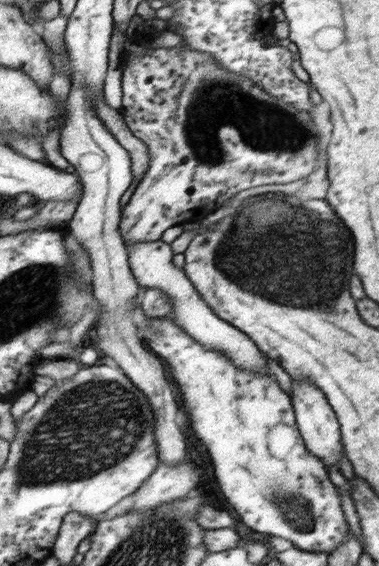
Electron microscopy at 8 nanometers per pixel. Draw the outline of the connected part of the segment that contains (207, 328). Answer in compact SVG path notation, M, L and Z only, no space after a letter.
M165 241L148 242L138 244L137 246L129 246L129 255L131 255L132 269L136 275L136 279L145 291L150 289L165 290L171 300L173 300L172 319L177 320L181 324L181 328L185 328L189 334L193 334L195 338L208 349L214 351L222 351L227 358L231 358L241 370L251 370L251 372L265 372L269 374L268 359L261 354L259 347L248 334L243 333L236 326L231 325L228 321L220 316L209 305L209 302L203 297L199 289L193 284L188 277L185 269L179 269L173 263L173 247Z

